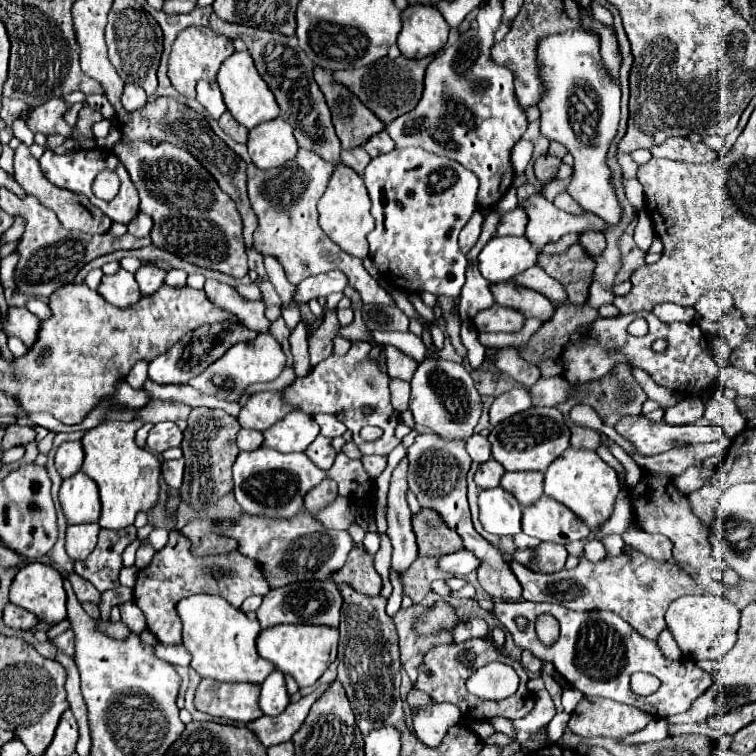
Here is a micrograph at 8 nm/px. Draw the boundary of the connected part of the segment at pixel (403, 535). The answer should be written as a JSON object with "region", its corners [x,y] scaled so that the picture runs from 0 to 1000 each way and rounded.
{"region":[[[538,604],[528,610],[517,628],[517,644],[512,655],[512,708],[520,721],[517,750],[528,758],[536,758],[552,739],[552,718],[544,694],[544,673],[536,660],[538,652]]]}

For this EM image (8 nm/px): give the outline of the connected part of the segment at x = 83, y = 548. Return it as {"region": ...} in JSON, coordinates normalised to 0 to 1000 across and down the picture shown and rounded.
{"region":[[[107,692],[107,694],[91,694],[89,710],[86,710],[86,726],[94,739],[115,739],[118,731],[128,721],[128,705],[131,692]]]}

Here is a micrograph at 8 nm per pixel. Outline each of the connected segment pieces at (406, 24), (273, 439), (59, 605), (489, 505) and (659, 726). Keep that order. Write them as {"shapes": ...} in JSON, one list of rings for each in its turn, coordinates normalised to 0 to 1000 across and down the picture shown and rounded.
{"shapes":[[[[541,7],[530,17],[530,28],[533,28],[533,38],[528,44],[525,60],[528,60],[530,70],[536,75],[541,75],[541,78],[557,78],[557,75],[573,73],[581,65],[586,65],[586,60],[591,57],[594,33],[591,33],[591,28],[586,25],[586,20],[573,7]]],[[[388,544],[366,557],[361,565],[356,565],[348,575],[351,589],[372,599],[403,597],[422,575],[422,562],[411,549],[401,544]]],[[[44,742],[22,755],[15,774],[15,798],[46,811],[57,824],[78,824],[89,816],[81,758],[62,745]]],[[[665,644],[634,652],[634,689],[652,708],[684,708],[689,702],[689,668]]],[[[864,951],[853,964],[848,964],[845,970],[829,972],[821,980],[824,983],[856,983],[856,980],[874,980],[880,975],[885,975],[885,954]]]]}

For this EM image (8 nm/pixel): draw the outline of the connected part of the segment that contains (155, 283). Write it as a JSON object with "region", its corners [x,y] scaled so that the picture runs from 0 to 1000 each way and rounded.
{"region":[[[189,348],[189,351],[179,358],[179,372],[181,372],[184,385],[187,385],[189,393],[205,388],[205,385],[216,377],[216,369],[218,369],[218,358],[216,358],[216,356],[205,356],[205,353],[197,351],[197,348]]]}

